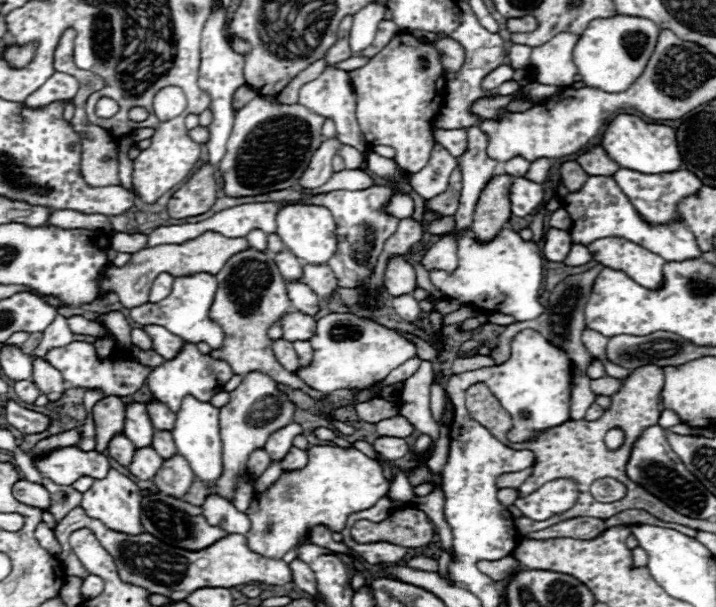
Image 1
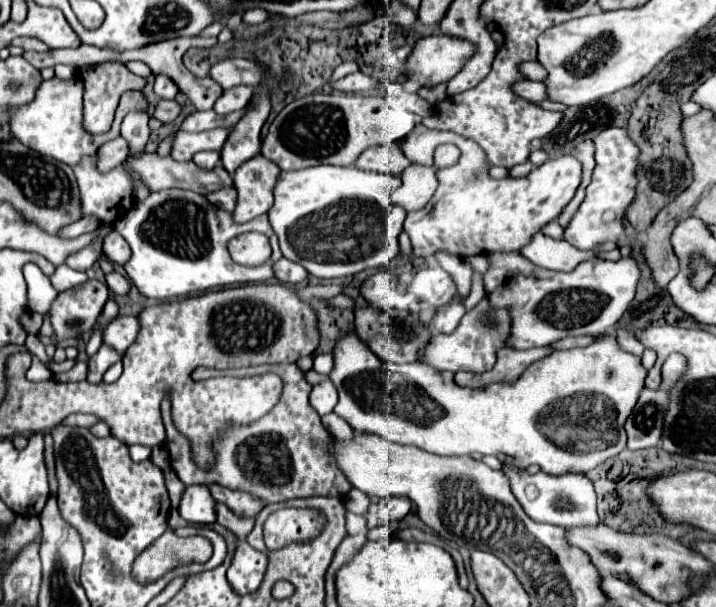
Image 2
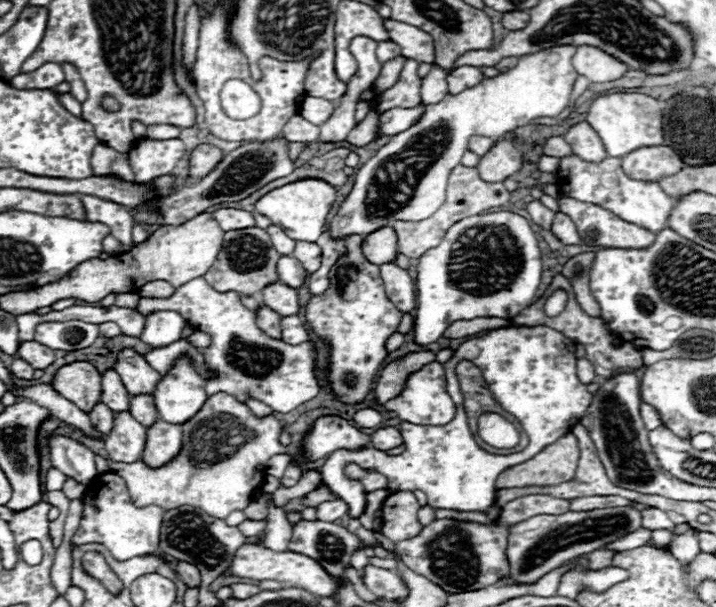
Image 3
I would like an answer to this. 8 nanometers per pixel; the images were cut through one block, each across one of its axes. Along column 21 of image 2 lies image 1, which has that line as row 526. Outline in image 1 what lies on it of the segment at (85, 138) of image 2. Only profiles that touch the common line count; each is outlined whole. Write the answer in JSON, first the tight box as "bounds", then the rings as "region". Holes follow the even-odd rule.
{"bounds":[80,470,144,534],"region":[[[110,470],[106,478],[94,480],[90,490],[82,494],[80,506],[86,510],[90,518],[104,522],[104,526],[110,530],[126,532],[126,534],[140,534],[144,530],[140,524],[140,488],[118,470]]]}

